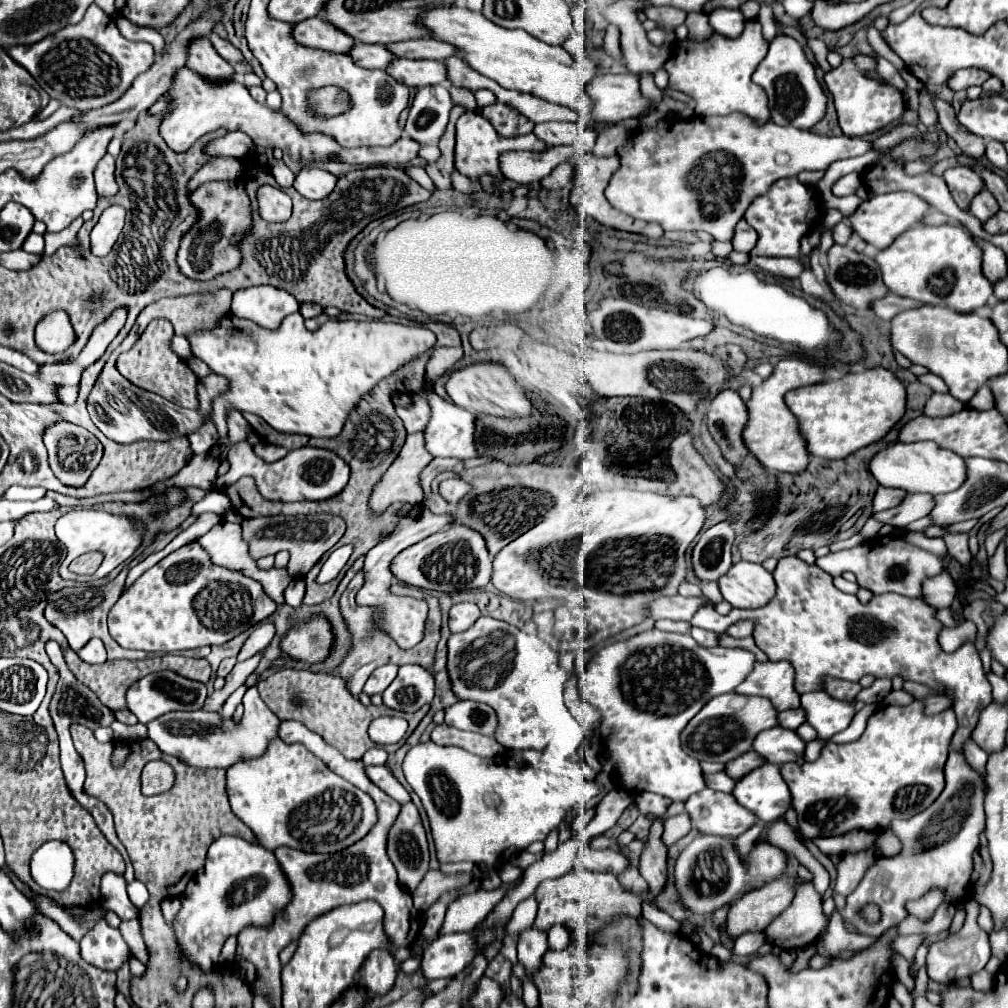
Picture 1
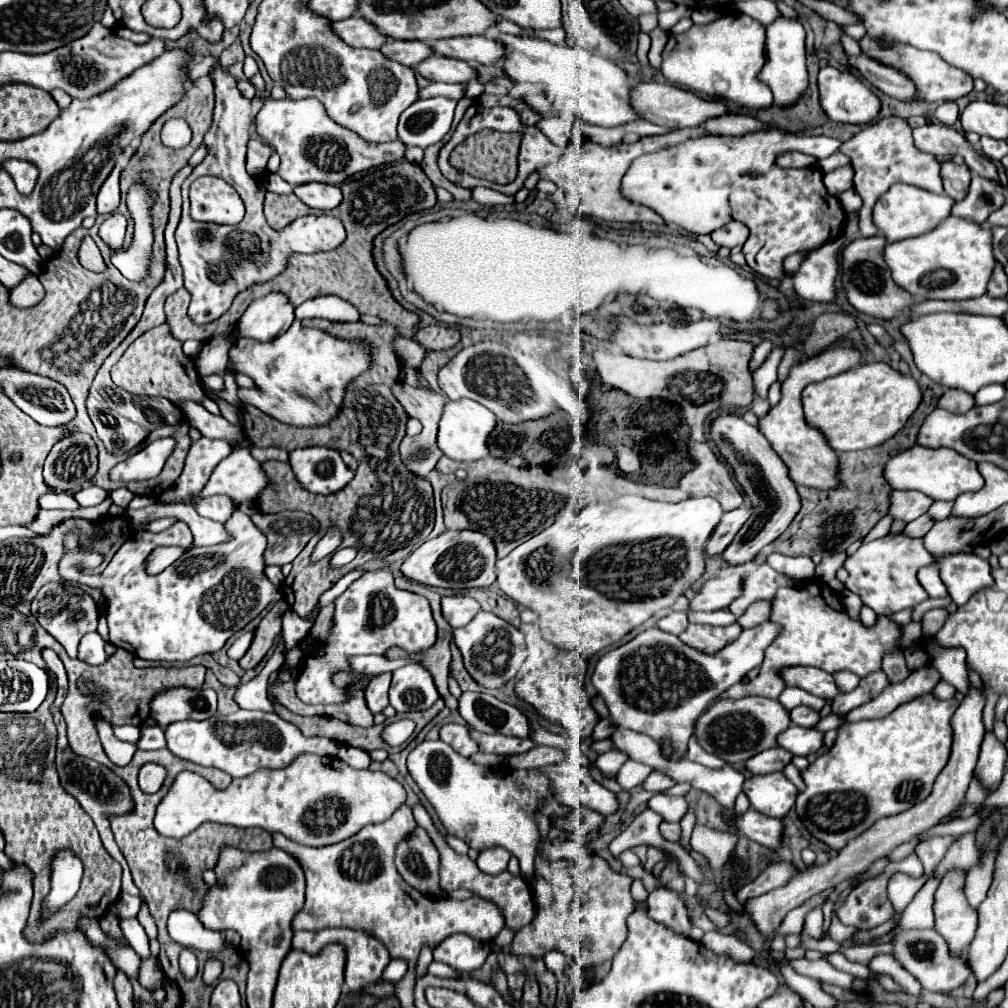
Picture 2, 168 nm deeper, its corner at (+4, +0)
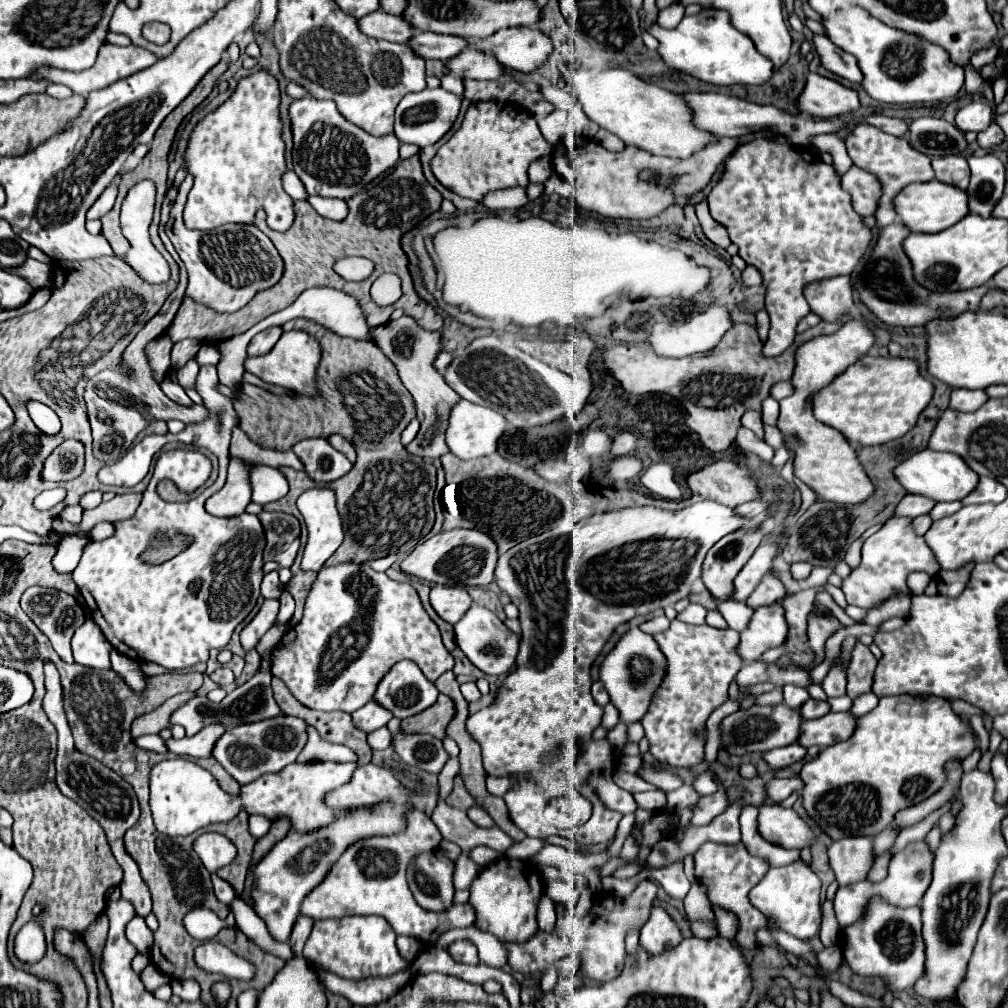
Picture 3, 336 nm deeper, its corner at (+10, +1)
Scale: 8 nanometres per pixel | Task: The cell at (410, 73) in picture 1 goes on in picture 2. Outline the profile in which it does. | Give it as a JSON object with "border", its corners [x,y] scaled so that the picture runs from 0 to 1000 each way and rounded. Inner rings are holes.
{"border":[[[439,55],[426,57],[424,61],[416,63],[416,66],[412,66],[412,70],[428,80],[441,80],[441,82],[465,82],[475,76],[475,72],[469,64],[465,64],[457,59],[447,59],[447,57],[439,57]]]}

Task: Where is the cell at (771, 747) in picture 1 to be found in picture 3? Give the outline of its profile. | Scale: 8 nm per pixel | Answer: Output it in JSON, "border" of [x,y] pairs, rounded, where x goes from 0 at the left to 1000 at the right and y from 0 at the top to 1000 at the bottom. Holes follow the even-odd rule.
{"border":[[[822,706],[811,714],[799,714],[795,718],[795,730],[791,738],[797,742],[803,740],[826,740],[834,734],[840,734],[846,728],[848,712],[842,706]]]}

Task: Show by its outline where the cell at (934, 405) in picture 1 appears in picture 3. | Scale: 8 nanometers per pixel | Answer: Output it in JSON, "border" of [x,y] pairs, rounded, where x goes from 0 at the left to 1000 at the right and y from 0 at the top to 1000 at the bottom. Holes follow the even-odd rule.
{"border":[[[949,385],[943,389],[941,395],[941,405],[943,407],[953,407],[953,409],[965,409],[969,407],[973,401],[979,399],[979,391],[975,387],[957,387],[957,385]]]}

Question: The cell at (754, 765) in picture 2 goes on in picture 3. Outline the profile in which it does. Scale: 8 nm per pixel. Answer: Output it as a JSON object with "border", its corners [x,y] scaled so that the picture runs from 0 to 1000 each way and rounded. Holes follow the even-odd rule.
{"border":[[[785,738],[785,740],[777,740],[777,742],[767,742],[763,746],[757,748],[757,754],[763,758],[765,764],[773,764],[779,760],[785,760],[787,756],[799,752],[801,744],[795,742],[793,738]]]}

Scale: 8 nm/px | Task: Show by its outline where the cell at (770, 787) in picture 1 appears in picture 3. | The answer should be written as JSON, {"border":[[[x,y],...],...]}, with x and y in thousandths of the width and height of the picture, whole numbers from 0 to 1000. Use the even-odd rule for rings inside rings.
{"border":[[[765,772],[759,778],[759,792],[763,792],[769,798],[775,798],[779,792],[783,792],[791,784],[797,784],[795,772]]]}

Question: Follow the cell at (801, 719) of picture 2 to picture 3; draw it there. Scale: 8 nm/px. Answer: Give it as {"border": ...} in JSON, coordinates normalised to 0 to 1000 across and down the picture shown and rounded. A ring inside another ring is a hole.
{"border":[[[801,694],[795,702],[793,702],[793,708],[799,712],[799,714],[807,714],[807,712],[814,712],[822,706],[822,698],[820,696],[811,696],[811,694]]]}

